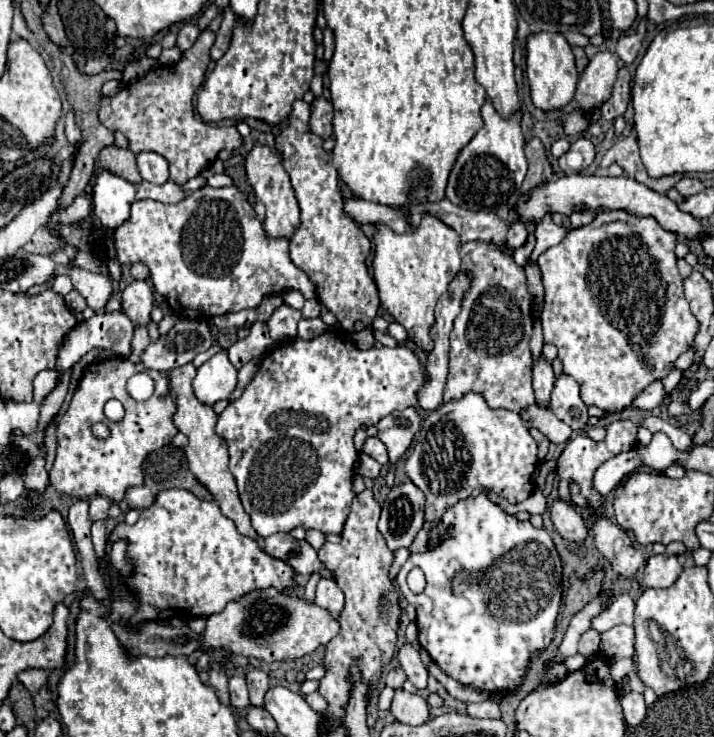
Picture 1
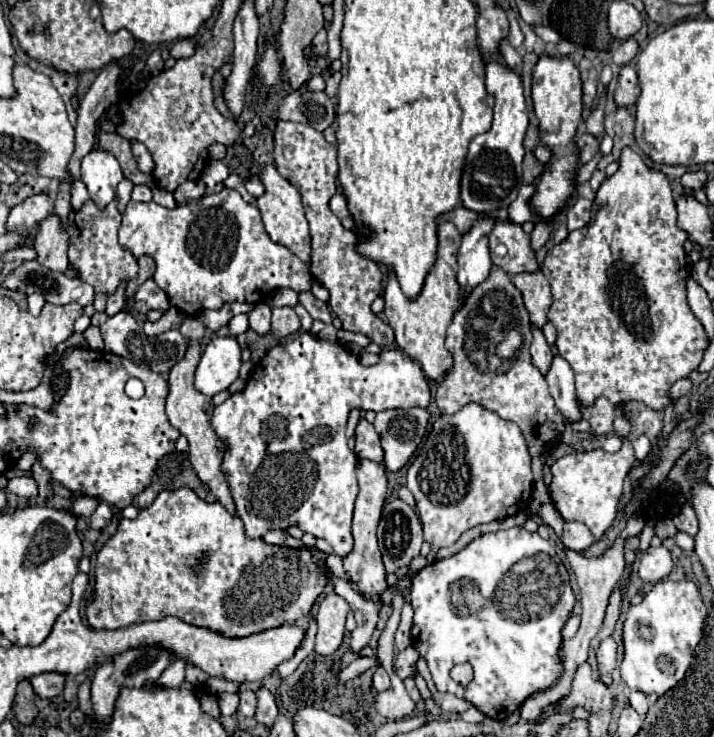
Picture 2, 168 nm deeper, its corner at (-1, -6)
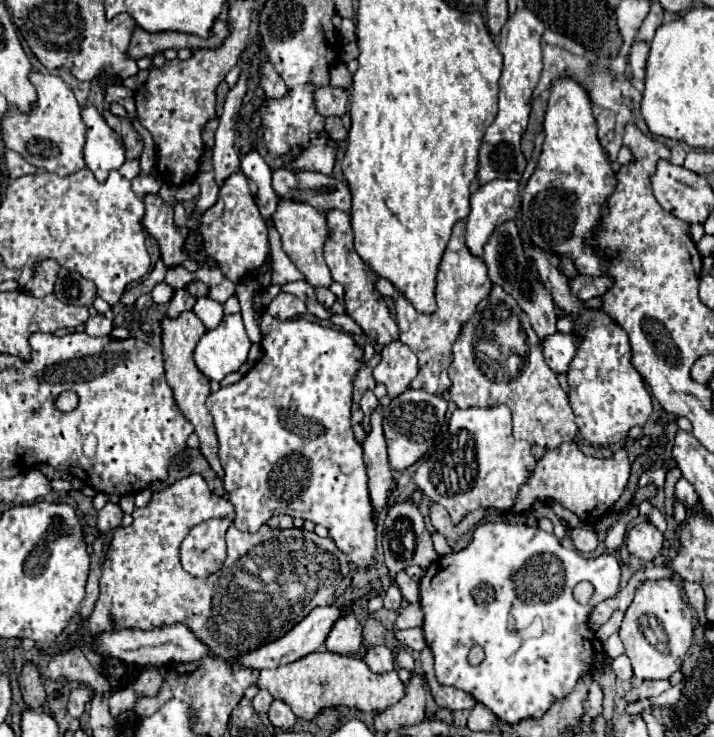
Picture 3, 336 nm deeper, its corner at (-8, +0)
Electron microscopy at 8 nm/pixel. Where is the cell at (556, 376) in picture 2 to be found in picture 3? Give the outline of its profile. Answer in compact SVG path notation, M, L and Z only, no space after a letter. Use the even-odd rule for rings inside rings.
M554 332L544 342L544 360L554 372L566 372L574 354L576 354L576 338L572 334Z

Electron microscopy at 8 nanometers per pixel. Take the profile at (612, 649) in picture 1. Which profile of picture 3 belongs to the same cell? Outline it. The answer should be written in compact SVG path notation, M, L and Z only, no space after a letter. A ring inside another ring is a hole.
M618 656L616 660L612 660L612 670L616 674L618 680L626 682L632 678L632 664L630 664L630 658L628 656Z

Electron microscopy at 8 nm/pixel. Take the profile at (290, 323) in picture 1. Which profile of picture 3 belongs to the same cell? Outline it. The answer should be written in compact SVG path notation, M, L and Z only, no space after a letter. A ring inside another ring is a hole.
M280 292L266 310L278 320L290 320L306 314L304 302L300 302L300 298L296 298L294 294L284 294L284 292Z

